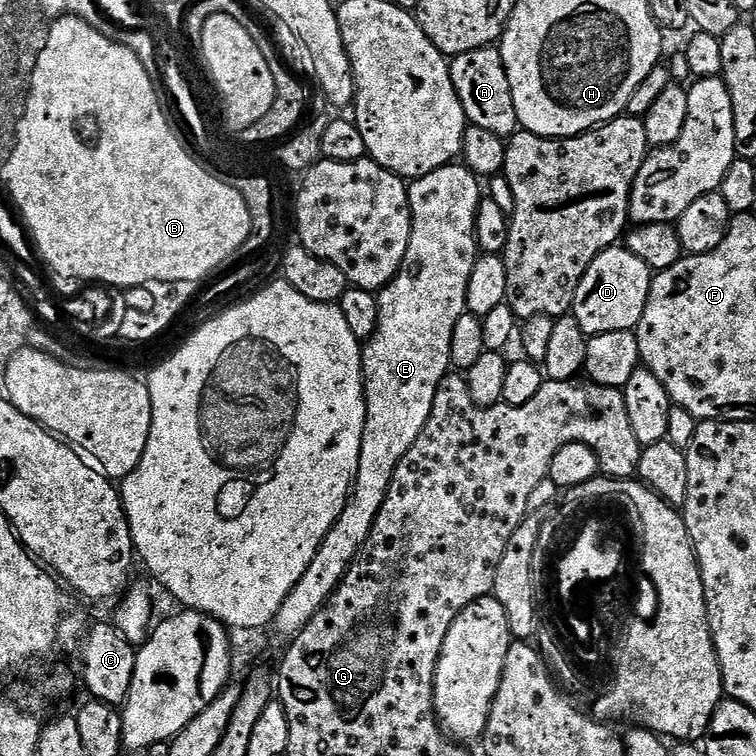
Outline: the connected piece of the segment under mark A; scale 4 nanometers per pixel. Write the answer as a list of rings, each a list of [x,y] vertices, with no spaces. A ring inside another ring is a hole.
[[[496,46],[470,50],[461,56],[451,57],[452,85],[462,102],[462,110],[469,124],[488,130],[490,134],[507,138],[517,131],[518,121],[514,98],[510,94],[510,78],[506,78],[500,49]]]

